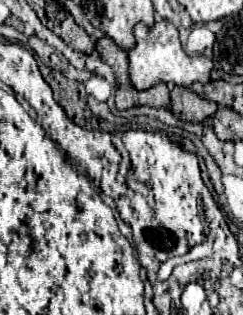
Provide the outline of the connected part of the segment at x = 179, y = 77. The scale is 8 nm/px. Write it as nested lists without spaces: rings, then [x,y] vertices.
[[[158,21],[154,27],[146,27],[142,23],[136,25],[136,47],[128,51],[130,57],[130,79],[136,89],[150,89],[156,83],[166,83],[166,85],[182,85],[182,87],[192,87],[192,83],[208,83],[210,81],[210,71],[214,69],[212,59],[208,57],[190,57],[184,53],[178,29],[170,21]]]

